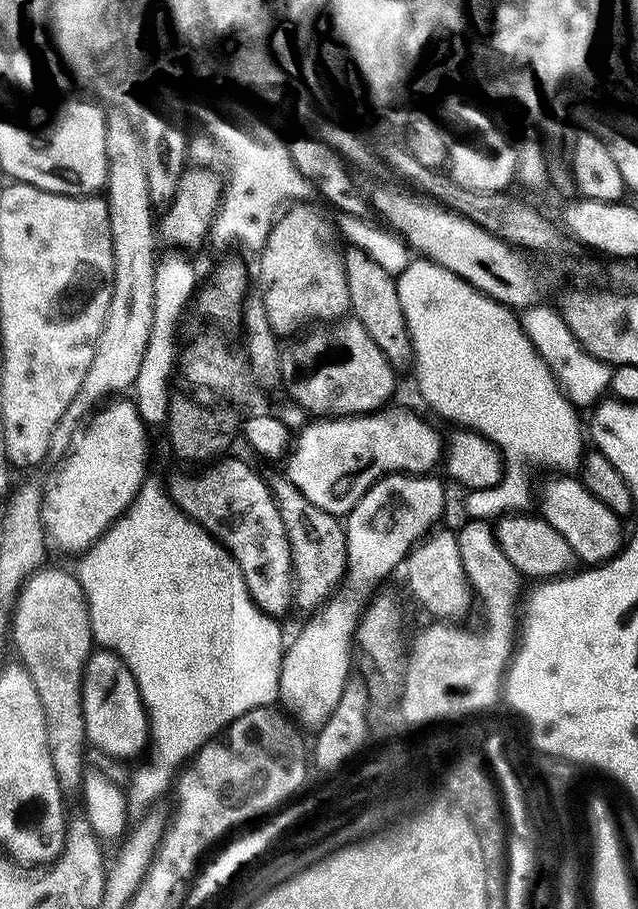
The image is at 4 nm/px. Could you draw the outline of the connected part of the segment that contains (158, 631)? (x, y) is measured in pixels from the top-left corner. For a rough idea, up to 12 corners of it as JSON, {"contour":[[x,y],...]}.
{"contour":[[145,479],[79,557],[92,639],[178,769],[277,699],[286,637]]}

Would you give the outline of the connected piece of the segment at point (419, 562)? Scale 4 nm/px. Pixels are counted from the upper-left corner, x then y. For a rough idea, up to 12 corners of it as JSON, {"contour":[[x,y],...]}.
{"contour":[[435,529],[404,561],[413,598],[438,620],[473,595],[456,532]]}

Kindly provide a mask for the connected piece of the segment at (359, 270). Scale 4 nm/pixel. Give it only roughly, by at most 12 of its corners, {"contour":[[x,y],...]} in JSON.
{"contour":[[344,256],[353,319],[394,369],[413,361],[395,279]]}

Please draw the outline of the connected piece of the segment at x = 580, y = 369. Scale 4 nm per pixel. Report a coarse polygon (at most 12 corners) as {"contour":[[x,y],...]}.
{"contour":[[535,304],[524,332],[573,405],[595,405],[611,367]]}

